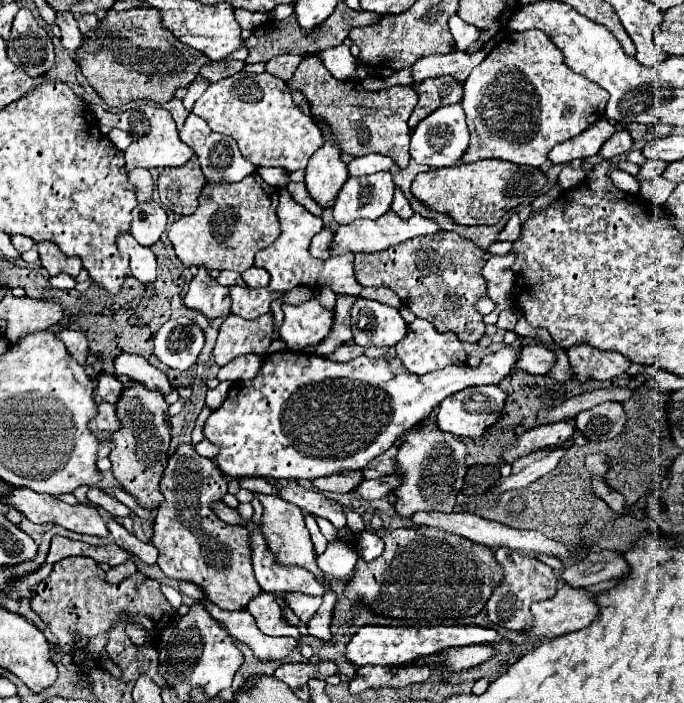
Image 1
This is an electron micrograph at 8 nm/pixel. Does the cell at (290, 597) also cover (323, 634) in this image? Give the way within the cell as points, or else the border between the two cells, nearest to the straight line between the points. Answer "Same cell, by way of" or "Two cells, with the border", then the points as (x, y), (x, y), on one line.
Two cells, with the border (306, 625), (307, 622), (309, 622), (309, 620), (312, 619), (312, 617), (315, 615), (315, 612), (317, 612), (319, 606), (321, 606), (322, 598)

